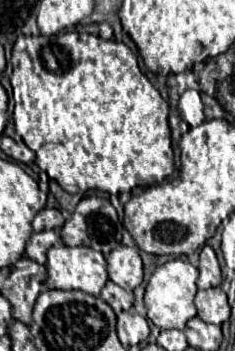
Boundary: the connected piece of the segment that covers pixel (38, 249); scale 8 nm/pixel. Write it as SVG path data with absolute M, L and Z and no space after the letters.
M42 230L38 234L32 234L28 246L26 246L26 256L38 264L46 262L46 252L60 240L56 230Z

